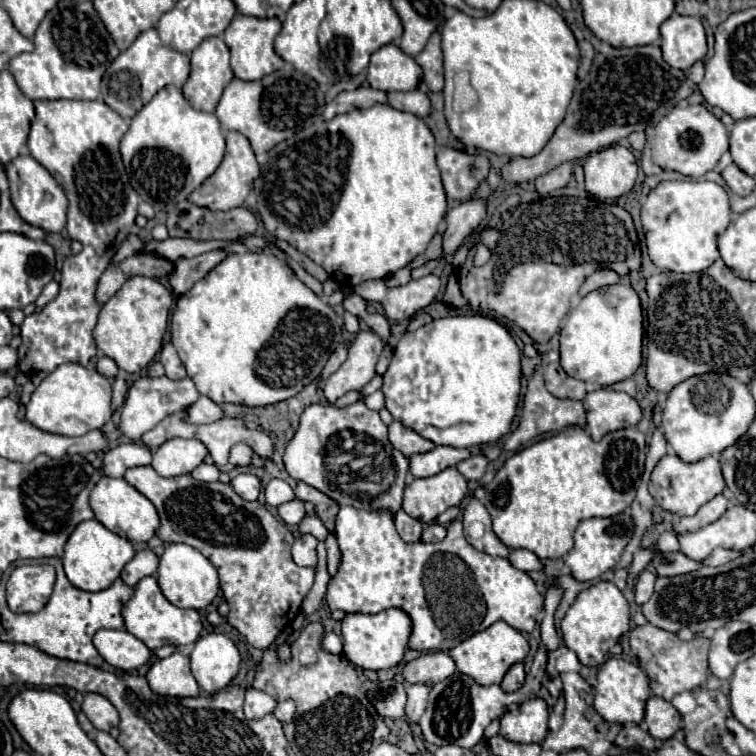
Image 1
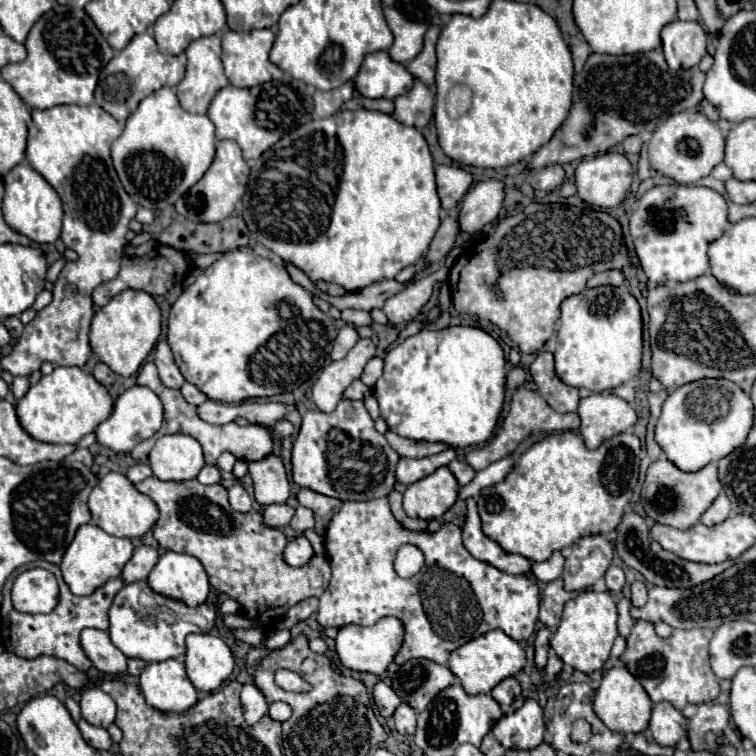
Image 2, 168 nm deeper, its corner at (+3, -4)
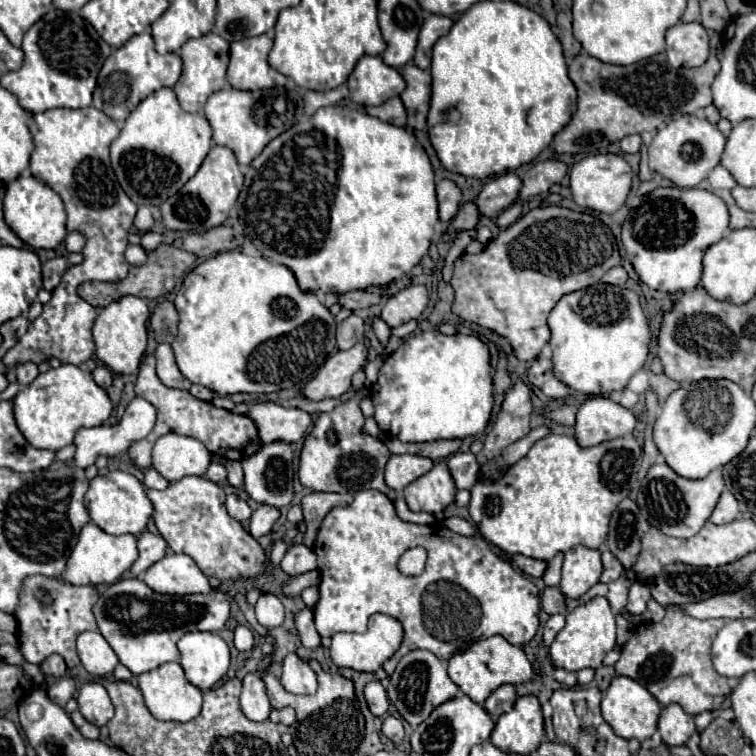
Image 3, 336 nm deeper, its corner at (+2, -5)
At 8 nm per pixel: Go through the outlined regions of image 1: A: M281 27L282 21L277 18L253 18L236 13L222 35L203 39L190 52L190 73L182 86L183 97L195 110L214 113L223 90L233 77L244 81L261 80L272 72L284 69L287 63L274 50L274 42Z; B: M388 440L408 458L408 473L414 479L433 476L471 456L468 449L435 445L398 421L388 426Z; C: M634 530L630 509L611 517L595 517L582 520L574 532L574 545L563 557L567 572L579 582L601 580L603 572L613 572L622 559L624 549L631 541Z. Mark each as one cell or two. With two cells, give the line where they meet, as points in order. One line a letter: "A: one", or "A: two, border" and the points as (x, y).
A: two, border (222, 35), (222, 40), (228, 49), (229, 64), (234, 76)
B: two, border (436, 446), (428, 451), (413, 454), (408, 459)
C: one

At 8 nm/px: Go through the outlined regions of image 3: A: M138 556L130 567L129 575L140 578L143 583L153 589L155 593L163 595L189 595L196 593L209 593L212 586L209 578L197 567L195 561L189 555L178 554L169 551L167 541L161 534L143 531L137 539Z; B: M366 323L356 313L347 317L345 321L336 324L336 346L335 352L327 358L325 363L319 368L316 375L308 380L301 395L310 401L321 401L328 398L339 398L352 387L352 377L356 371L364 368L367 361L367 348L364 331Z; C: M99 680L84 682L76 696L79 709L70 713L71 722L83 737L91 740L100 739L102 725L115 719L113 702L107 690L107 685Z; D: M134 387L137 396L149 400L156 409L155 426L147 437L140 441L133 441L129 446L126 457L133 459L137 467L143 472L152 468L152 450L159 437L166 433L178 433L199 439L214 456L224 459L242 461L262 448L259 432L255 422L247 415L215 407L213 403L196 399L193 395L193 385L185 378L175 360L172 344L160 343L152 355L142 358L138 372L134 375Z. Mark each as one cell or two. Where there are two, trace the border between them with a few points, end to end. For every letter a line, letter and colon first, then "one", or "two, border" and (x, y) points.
A: two, border (169, 551), (154, 562), (140, 577)
B: two, border (364, 342), (357, 342), (349, 348), (337, 349)
C: two, border (78, 709), (87, 720), (99, 727)
D: two, border (154, 354), (156, 376), (167, 386), (190, 390)

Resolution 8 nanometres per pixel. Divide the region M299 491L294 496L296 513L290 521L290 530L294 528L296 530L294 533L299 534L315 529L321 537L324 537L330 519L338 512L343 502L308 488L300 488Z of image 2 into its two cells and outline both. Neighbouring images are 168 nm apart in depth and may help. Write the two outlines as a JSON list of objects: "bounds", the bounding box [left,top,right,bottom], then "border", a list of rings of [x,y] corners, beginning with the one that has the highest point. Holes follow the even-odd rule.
[{"bounds":[294,488,343,537],"border":[[[300,488],[299,491],[294,496],[296,504],[305,506],[305,508],[309,508],[314,513],[315,531],[321,537],[324,537],[330,519],[338,512],[343,502],[336,498],[324,496],[324,494],[318,494],[318,492],[308,488]]]},{"bounds":[289,504,315,534],"border":[[[294,504],[296,509],[296,513],[290,521],[289,528],[292,530],[296,530],[294,533],[299,534],[303,533],[306,530],[315,529],[315,519],[314,513],[309,508],[305,508],[305,506]]]}]

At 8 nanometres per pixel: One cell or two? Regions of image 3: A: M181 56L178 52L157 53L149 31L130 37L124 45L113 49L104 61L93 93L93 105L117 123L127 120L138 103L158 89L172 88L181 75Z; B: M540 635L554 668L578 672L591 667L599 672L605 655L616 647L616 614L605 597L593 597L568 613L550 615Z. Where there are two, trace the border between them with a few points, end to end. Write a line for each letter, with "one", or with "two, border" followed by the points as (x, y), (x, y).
A: one
B: two, border (567, 613), (564, 624), (547, 647)

